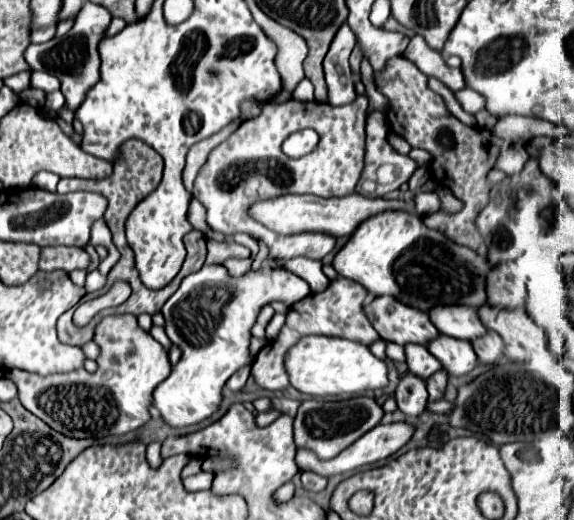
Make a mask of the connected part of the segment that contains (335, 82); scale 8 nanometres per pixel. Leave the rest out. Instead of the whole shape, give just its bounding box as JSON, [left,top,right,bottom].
[324,25,356,105]

